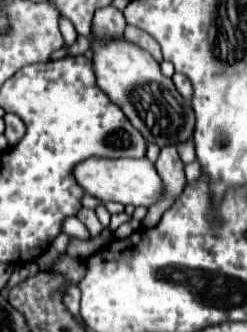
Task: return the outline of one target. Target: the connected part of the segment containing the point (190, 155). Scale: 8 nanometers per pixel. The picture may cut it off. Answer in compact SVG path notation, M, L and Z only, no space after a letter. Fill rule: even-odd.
M192 138L186 140L186 144L178 144L178 154L184 160L184 164L190 164L196 160L196 150L194 150L194 142Z

